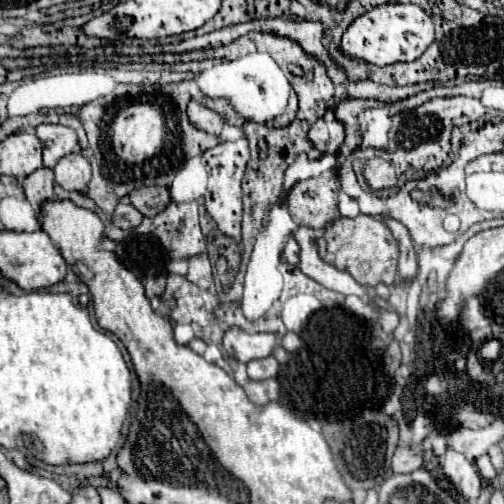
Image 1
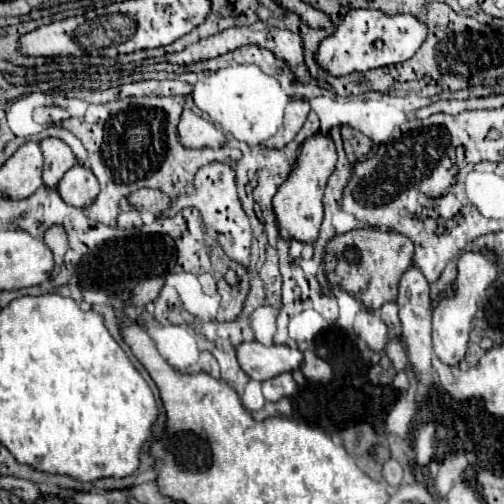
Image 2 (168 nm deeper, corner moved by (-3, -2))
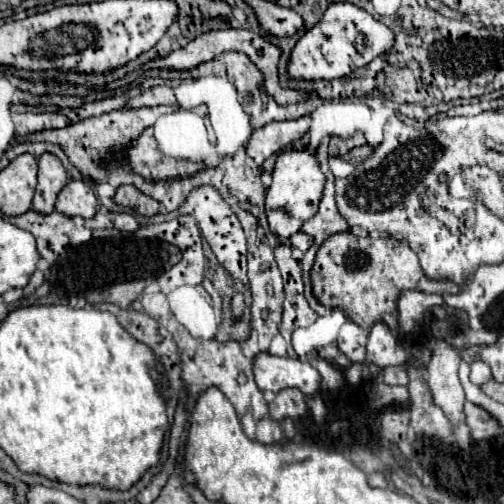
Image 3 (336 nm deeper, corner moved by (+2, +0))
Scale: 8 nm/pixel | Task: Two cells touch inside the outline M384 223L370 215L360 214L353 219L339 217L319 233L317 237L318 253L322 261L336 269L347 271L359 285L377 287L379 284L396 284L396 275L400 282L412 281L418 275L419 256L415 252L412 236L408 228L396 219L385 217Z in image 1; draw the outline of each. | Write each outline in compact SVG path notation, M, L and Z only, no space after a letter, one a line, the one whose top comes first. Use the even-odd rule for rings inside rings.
M360 214L353 219L348 217L339 217L331 221L329 225L319 233L317 237L318 253L322 261L336 269L347 271L359 285L366 287L377 287L379 284L394 285L396 284L396 275L398 275L399 244L394 234L390 232L388 226L380 219L370 215Z
M385 217L384 223L394 234L399 244L399 260L398 260L398 279L402 281L412 281L418 275L418 261L419 256L415 252L415 245L413 245L412 236L408 232L408 228L396 219Z

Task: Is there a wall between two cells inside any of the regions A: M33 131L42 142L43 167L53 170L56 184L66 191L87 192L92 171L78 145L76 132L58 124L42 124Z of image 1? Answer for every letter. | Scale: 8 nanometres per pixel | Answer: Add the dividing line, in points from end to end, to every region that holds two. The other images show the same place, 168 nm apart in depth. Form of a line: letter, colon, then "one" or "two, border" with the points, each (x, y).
A: two, border (80, 152), (66, 154), (53, 169)

